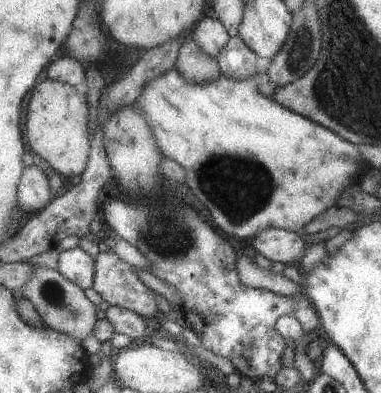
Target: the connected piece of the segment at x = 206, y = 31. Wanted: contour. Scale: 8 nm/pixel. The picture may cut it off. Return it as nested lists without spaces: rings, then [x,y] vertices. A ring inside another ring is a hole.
[[[202,16],[195,24],[188,37],[196,43],[196,47],[202,53],[210,55],[214,59],[220,53],[220,49],[226,45],[226,41],[230,39],[226,29],[222,27],[222,23],[218,19],[206,16]]]

